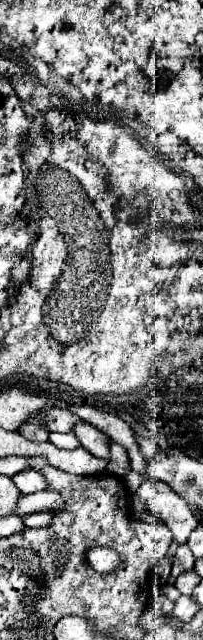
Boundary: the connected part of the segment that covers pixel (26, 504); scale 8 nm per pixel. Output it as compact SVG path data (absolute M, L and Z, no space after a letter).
M39 491L33 494L21 494L18 500L16 514L28 516L34 512L58 512L64 510L64 500L53 491Z

